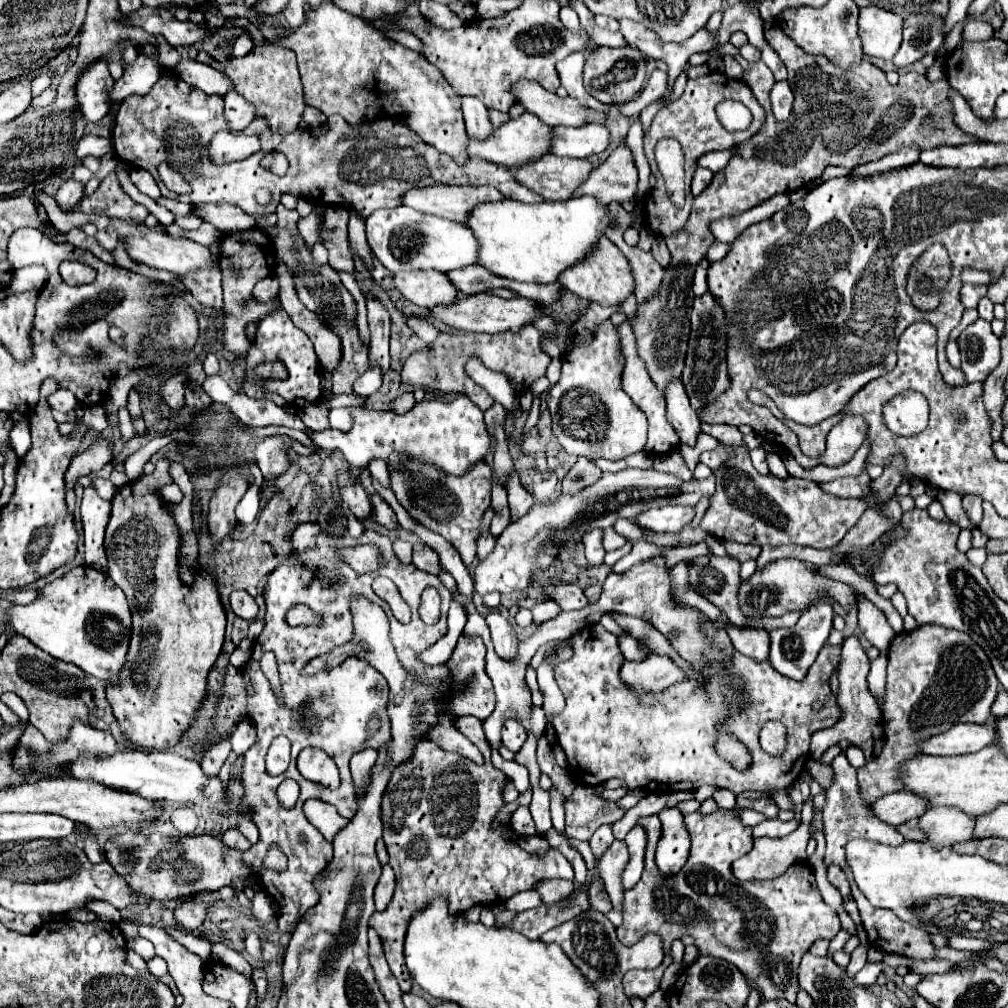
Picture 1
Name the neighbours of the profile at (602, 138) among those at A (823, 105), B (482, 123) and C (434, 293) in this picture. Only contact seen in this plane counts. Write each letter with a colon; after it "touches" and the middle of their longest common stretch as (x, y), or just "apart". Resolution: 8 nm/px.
A: apart
B: apart
C: apart

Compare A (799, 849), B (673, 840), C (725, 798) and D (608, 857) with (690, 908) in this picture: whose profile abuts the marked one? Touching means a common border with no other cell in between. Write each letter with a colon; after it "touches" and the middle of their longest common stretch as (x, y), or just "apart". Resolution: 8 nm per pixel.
A: touches (772, 878)
B: touches (659, 839)
C: touches (727, 809)
D: touches (622, 901)

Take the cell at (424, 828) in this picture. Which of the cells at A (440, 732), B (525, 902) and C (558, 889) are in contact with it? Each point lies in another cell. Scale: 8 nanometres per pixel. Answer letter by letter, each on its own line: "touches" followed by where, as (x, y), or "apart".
A: touches (456, 752)
B: touches (515, 894)
C: touches (550, 878)

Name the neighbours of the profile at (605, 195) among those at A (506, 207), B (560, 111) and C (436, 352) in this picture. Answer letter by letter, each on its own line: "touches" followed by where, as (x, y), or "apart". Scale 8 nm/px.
A: touches (592, 196)
B: apart
C: apart

